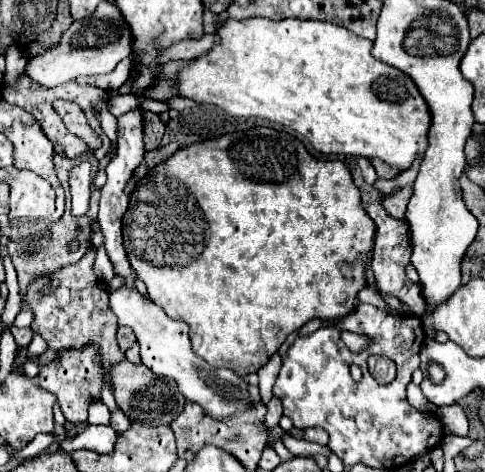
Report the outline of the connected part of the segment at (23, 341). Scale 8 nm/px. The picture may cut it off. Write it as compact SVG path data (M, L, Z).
M10 327L10 331L12 331L12 335L14 335L14 339L16 339L16 345L18 345L18 347L28 345L28 343L30 343L30 339L32 339L32 331L30 331L30 329Z

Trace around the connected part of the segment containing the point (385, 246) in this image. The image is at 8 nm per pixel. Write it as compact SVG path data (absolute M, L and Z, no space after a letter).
M372 203L368 205L368 215L370 219L376 223L378 233L376 233L376 241L374 241L374 255L372 255L372 265L374 265L374 279L376 279L376 289L384 295L394 295L396 299L400 299L400 303L408 305L412 309L414 315L422 315L426 311L426 303L422 301L422 291L420 285L412 283L406 273L404 267L410 263L410 235L408 235L408 223L404 219L394 219L386 213L386 209L380 203Z

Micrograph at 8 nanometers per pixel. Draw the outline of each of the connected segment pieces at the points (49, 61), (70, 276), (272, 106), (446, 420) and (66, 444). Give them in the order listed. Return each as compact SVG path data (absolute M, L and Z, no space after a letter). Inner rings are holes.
M102 1L92 17L74 21L62 35L60 43L44 49L36 57L28 57L26 75L44 87L58 87L80 75L106 75L130 55L130 29L114 3Z
M90 249L78 263L68 265L60 269L58 273L52 273L48 277L36 279L26 295L26 305L34 311L34 321L32 321L32 331L40 333L50 351L60 351L68 347L82 347L86 343L98 343L102 349L102 359L104 363L118 363L126 359L124 351L120 351L116 343L116 317L108 309L108 287L94 275L92 263L96 257L96 249ZM54 285L56 289L40 297L40 289Z
M254 17L254 19L242 19L242 21L232 21L226 19L226 23L218 29L218 35L222 37L222 43L216 45L210 53L200 55L190 67L182 69L178 73L178 91L182 97L190 97L198 103L212 103L222 107L224 111L228 111L230 115L236 117L264 117L270 119L274 123L280 123L284 127L294 130L302 137L308 139L312 143L312 147L324 155L360 155L366 159L380 159L386 165L398 169L398 171L406 171L414 165L416 157L422 155L428 147L428 131L430 131L430 107L426 105L422 93L418 91L418 87L414 87L412 79L398 71L392 65L386 65L378 59L372 57L372 41L358 37L354 33L350 33L348 29L342 29L338 25L330 25L330 23L322 23L322 21L300 21L300 19L284 19L284 21L272 21L272 19L262 19L262 17Z
M458 403L440 408L437 412L440 421L451 434L466 437L469 431L468 418Z
M86 425L86 429L74 439L64 439L60 443L60 449L64 449L66 453L72 453L76 449L90 449L100 455L108 455L114 451L116 439L118 439L118 433L112 427Z

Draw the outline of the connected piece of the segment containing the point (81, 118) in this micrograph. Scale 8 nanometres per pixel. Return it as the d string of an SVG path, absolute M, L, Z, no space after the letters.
M56 101L56 103L54 103L54 109L60 113L60 117L62 117L62 121L66 123L66 127L68 127L70 133L82 137L90 147L98 147L98 145L100 145L100 137L98 137L96 131L88 125L86 115L84 115L84 111L82 111L78 105L68 103L68 101Z

